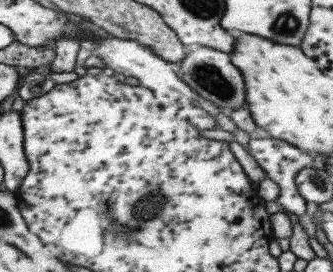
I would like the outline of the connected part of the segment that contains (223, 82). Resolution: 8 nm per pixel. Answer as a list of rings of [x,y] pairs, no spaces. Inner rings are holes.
[[[192,45],[186,48],[186,54],[179,64],[182,81],[200,98],[211,101],[225,112],[246,107],[242,73],[230,63],[229,54],[211,47]]]

